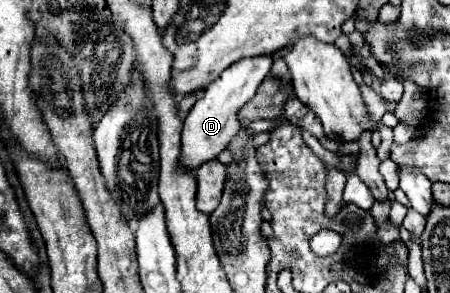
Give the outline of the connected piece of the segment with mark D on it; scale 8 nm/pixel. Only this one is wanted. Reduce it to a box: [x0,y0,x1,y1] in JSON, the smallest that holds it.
[181,55,273,169]

